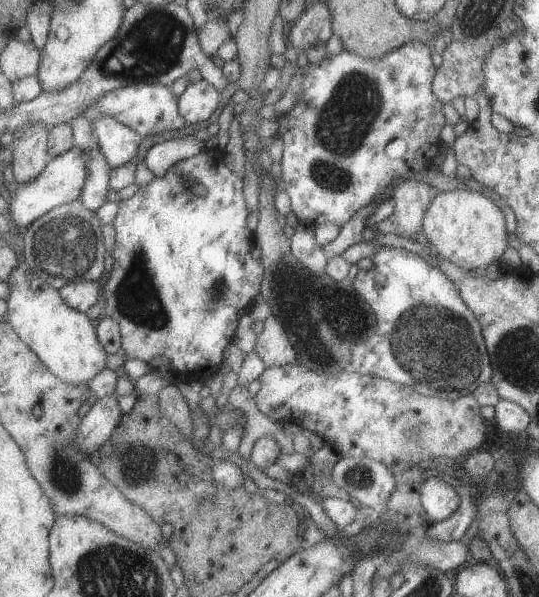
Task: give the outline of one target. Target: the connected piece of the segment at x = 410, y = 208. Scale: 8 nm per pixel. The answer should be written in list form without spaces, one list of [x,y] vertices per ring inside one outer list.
[[[408,179],[394,187],[391,197],[395,201],[393,213],[375,224],[373,230],[380,235],[393,233],[408,239],[423,233],[423,217],[437,197],[435,189],[419,180]]]

